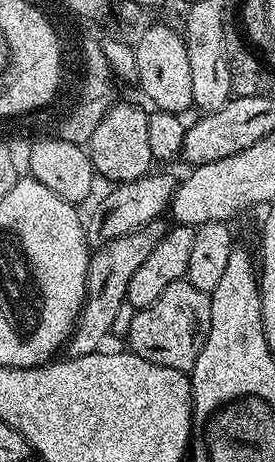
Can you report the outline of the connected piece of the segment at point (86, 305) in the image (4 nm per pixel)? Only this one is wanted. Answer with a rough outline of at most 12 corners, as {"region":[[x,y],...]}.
{"region":[[150,220],[104,240],[87,261],[87,297],[68,357],[104,347],[129,278],[167,233]]}

